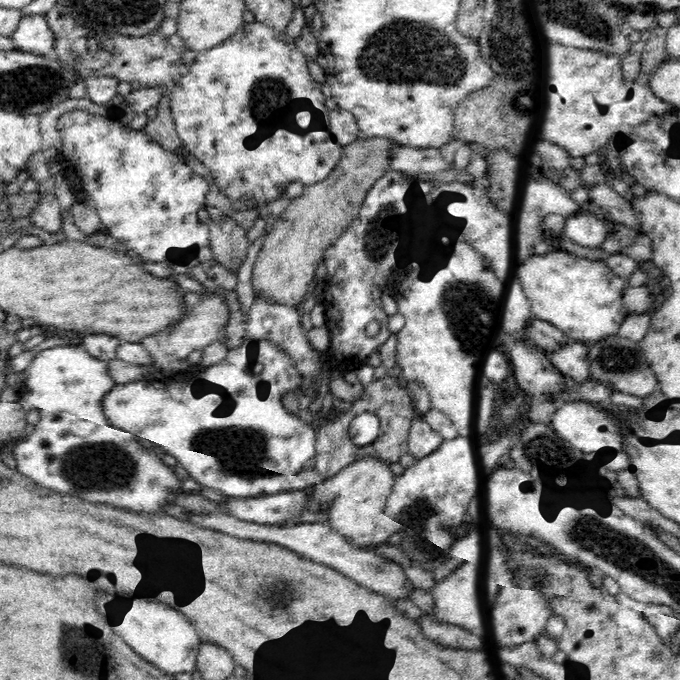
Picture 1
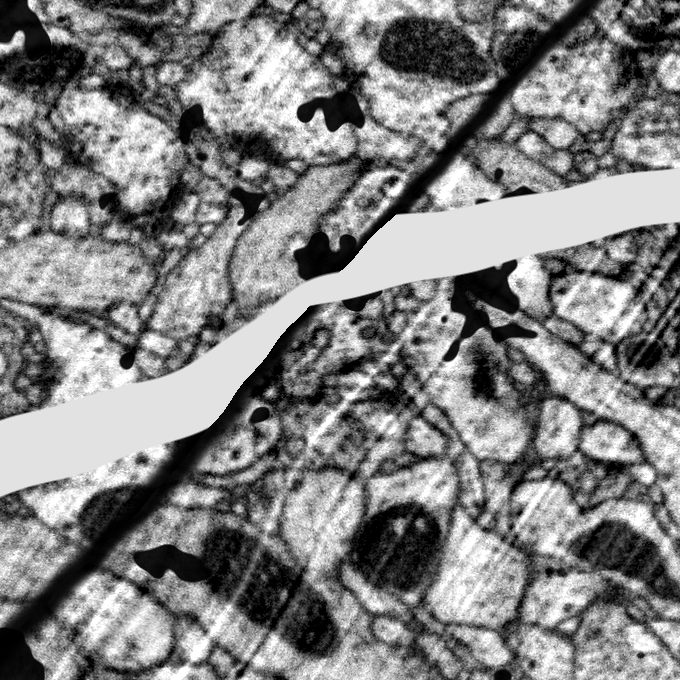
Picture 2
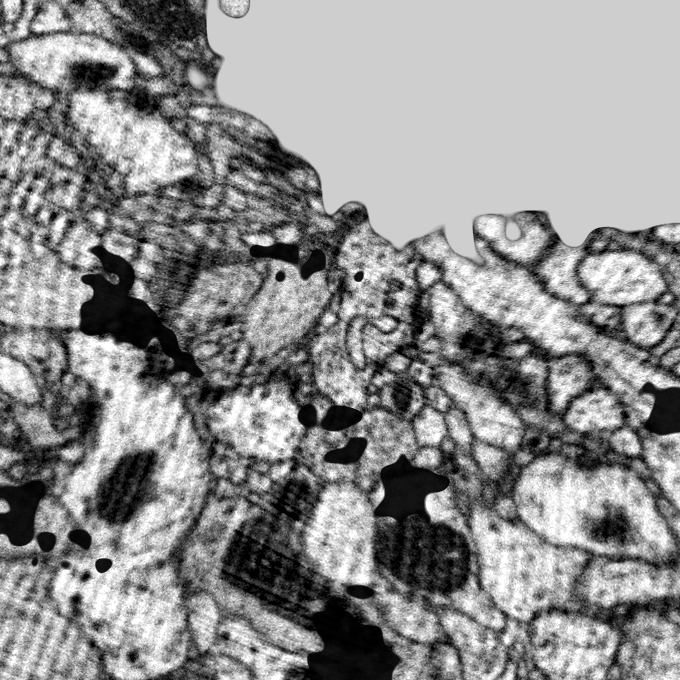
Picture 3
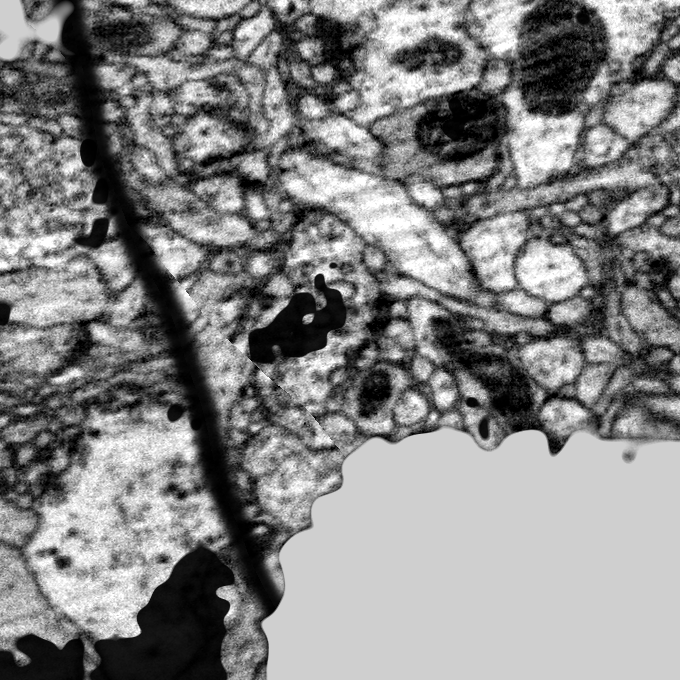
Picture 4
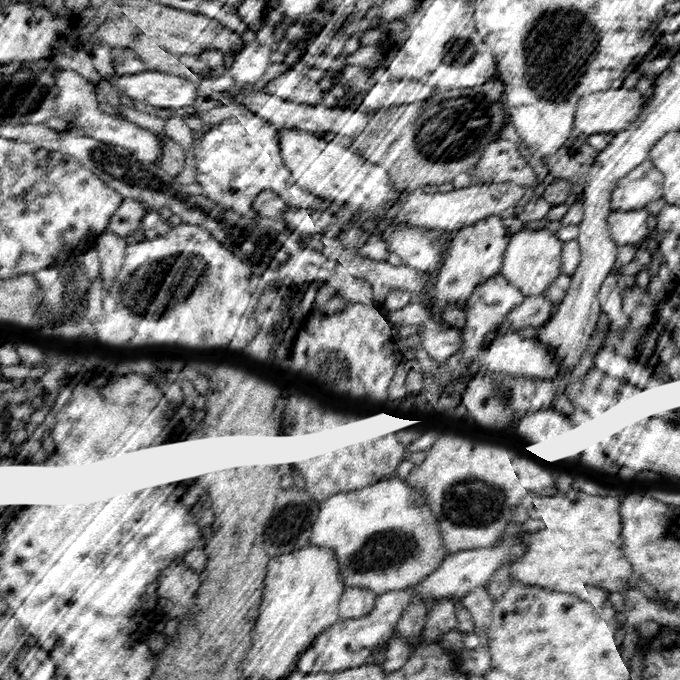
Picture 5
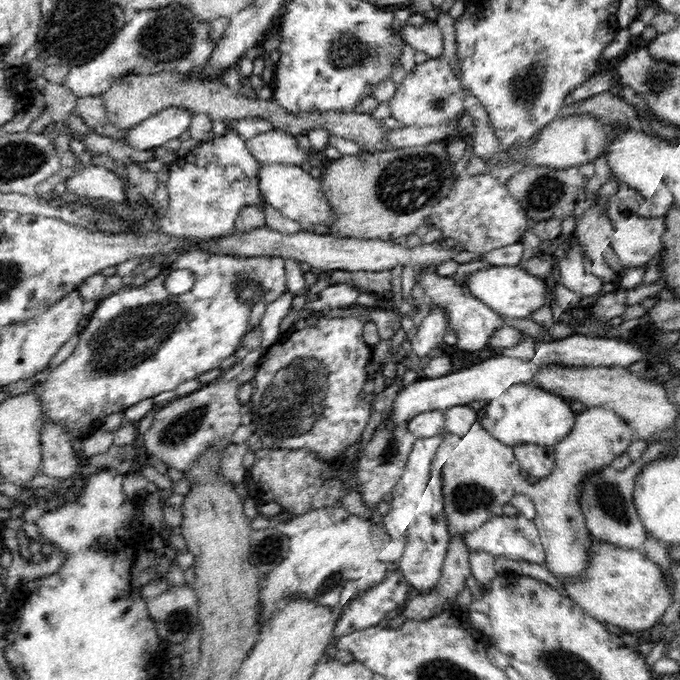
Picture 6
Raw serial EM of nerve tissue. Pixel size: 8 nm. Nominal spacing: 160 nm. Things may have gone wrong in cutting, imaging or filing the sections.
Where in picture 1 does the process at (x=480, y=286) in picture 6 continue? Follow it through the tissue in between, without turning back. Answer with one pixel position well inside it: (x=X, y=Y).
(x=582, y=297)

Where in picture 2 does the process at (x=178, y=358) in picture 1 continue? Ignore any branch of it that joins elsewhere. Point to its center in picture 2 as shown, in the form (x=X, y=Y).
(x=191, y=295)

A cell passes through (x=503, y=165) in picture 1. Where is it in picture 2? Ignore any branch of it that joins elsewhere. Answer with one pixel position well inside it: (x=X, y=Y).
(x=532, y=183)

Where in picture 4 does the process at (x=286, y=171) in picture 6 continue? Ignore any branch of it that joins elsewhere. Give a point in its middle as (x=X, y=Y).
(x=378, y=208)

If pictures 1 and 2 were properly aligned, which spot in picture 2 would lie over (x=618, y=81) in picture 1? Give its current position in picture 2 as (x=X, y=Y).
(x=638, y=63)

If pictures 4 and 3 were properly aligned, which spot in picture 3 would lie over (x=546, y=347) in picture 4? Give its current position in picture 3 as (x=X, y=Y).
(x=583, y=344)

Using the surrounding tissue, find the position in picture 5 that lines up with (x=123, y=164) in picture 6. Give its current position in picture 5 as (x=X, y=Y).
(x=152, y=116)

